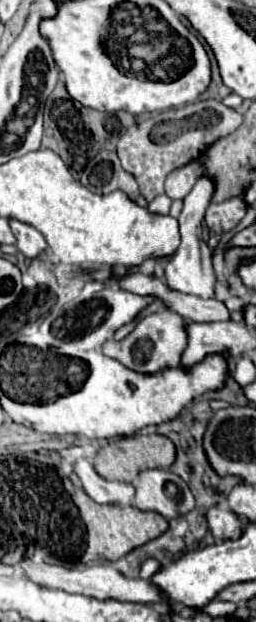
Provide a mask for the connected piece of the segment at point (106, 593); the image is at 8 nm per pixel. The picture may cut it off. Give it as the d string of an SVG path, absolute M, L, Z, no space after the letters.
M24 557L20 561L20 567L24 569L26 577L34 581L40 587L50 587L50 589L62 589L68 593L78 593L94 599L116 599L116 601L128 601L128 603L144 603L144 605L156 605L162 603L164 597L160 589L152 581L144 579L128 579L124 577L118 569L112 565L92 565L88 569L66 569L62 565L50 565L50 563L34 563L32 559Z

